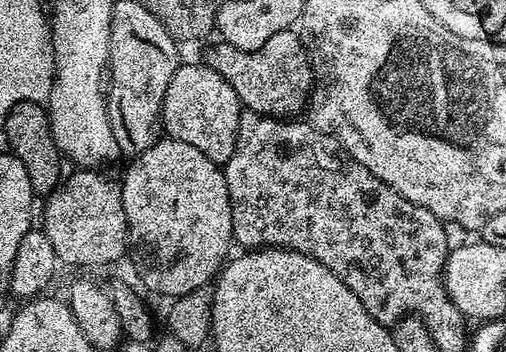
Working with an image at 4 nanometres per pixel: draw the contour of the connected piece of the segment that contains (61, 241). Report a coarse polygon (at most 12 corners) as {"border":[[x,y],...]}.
{"border":[[80,167],[47,194],[42,228],[67,265],[129,252],[120,186]]}

